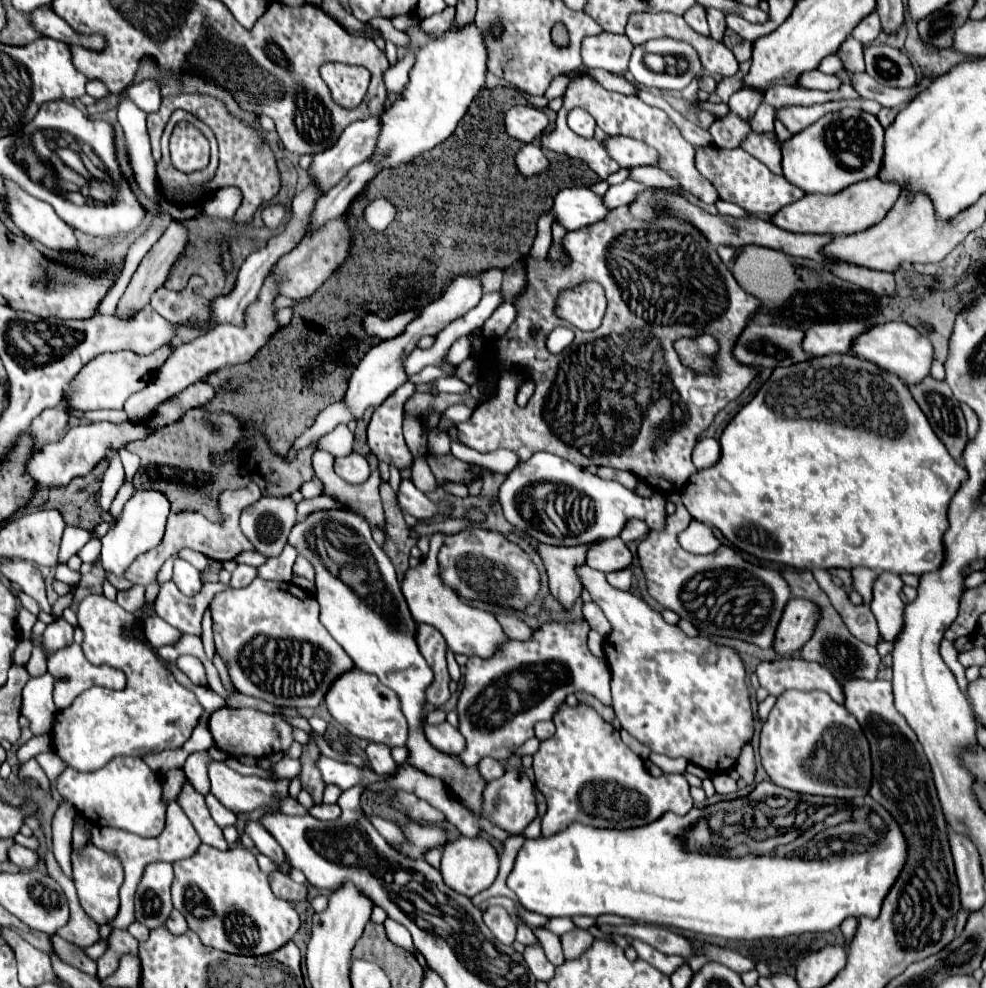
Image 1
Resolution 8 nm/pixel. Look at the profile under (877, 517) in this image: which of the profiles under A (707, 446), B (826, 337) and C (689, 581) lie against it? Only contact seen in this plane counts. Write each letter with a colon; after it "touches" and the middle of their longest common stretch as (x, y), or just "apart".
A: touches (718, 459)
B: touches (829, 354)
C: touches (685, 506)

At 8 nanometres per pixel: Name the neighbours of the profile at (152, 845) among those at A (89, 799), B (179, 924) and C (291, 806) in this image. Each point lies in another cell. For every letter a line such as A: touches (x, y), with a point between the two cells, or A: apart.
A: touches (134, 832)
B: apart
C: apart

